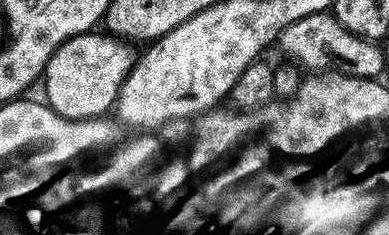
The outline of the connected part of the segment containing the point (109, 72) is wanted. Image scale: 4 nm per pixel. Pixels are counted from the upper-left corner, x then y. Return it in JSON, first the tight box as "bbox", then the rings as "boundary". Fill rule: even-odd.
{"bbox":[46,33,137,119],"boundary":[[[110,33],[95,34],[75,35],[66,39],[51,54],[51,60],[47,63],[46,102],[66,119],[94,119],[106,116],[110,112],[107,110],[116,106],[119,90],[135,66],[137,55],[131,52],[130,42]]]}

